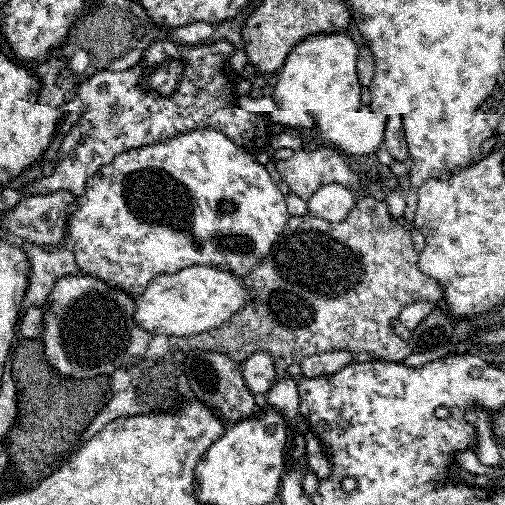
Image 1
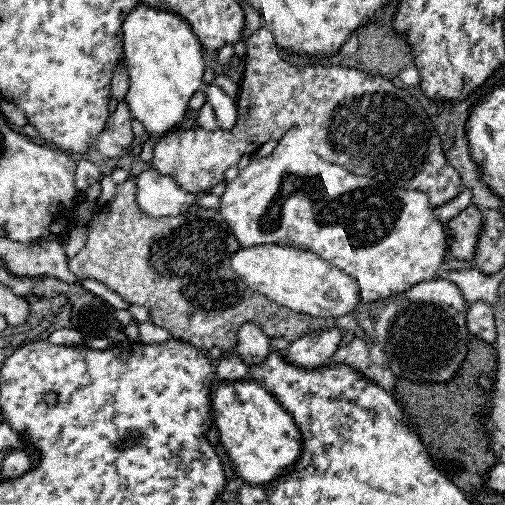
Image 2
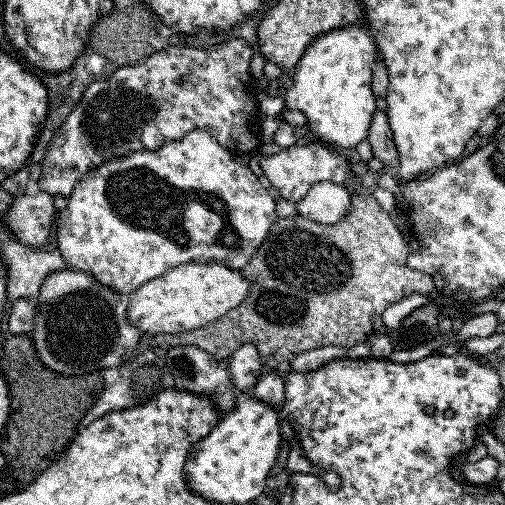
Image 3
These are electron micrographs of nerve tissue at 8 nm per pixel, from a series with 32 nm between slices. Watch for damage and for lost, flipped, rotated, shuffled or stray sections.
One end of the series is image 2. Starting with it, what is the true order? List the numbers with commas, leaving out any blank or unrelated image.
2, 3, 1

